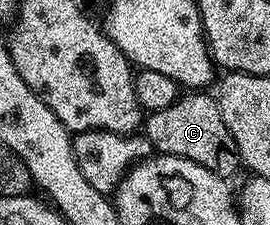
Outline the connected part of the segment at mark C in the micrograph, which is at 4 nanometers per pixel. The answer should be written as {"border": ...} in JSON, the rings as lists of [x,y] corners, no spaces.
{"border":[[[187,91],[169,107],[161,107],[156,113],[148,112],[145,117],[145,136],[156,154],[177,155],[181,159],[193,159],[201,167],[209,167],[213,175],[231,179],[241,169],[237,143],[221,119],[218,100],[207,91]]]}

